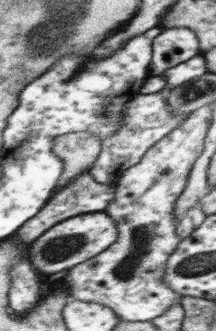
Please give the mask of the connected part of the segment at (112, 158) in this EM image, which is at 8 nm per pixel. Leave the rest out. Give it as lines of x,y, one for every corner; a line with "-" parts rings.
150,93
150,95
138,95
132,97
130,103
124,105
124,119
122,119
122,127
110,135
110,139
102,141
102,149
100,155
94,163
94,167
90,167
88,175
94,177
94,181
98,183
116,183
118,177
134,167
136,163
140,163
140,159
146,155
146,151
150,147
154,147
158,141
162,141
166,135
170,135
174,129
180,127
180,123
184,123
188,119
188,115
184,113
174,113
168,103
166,103
166,95
162,93

